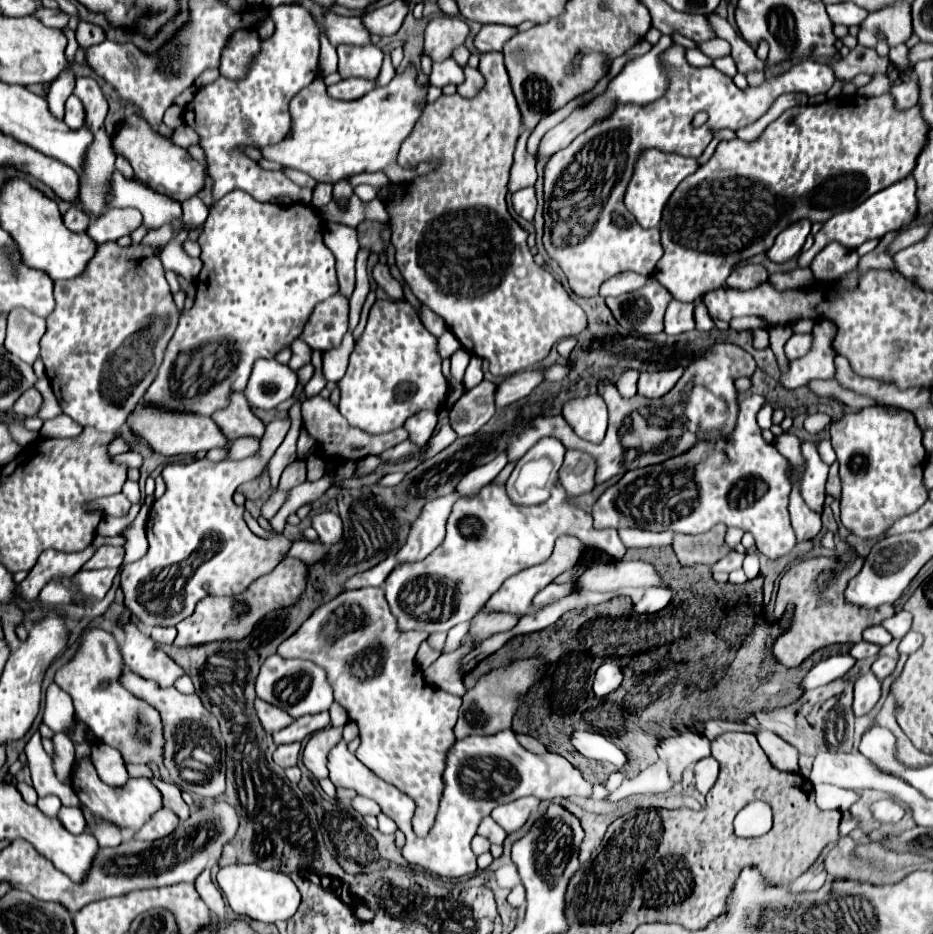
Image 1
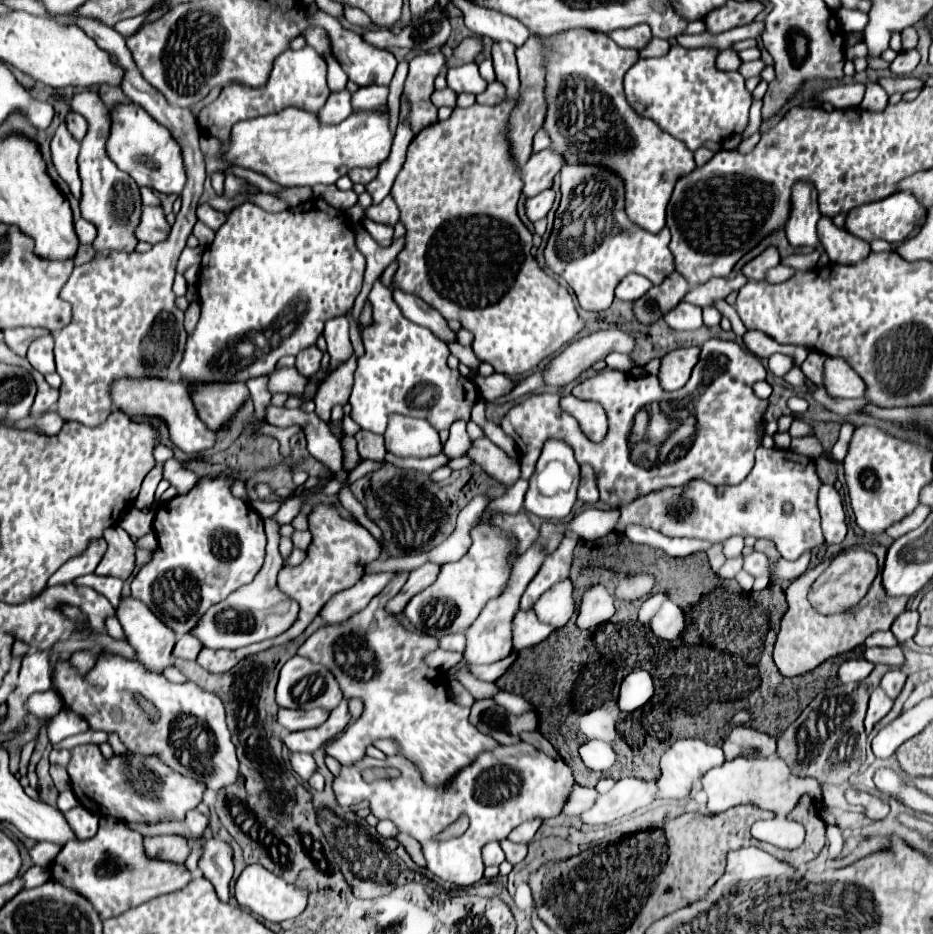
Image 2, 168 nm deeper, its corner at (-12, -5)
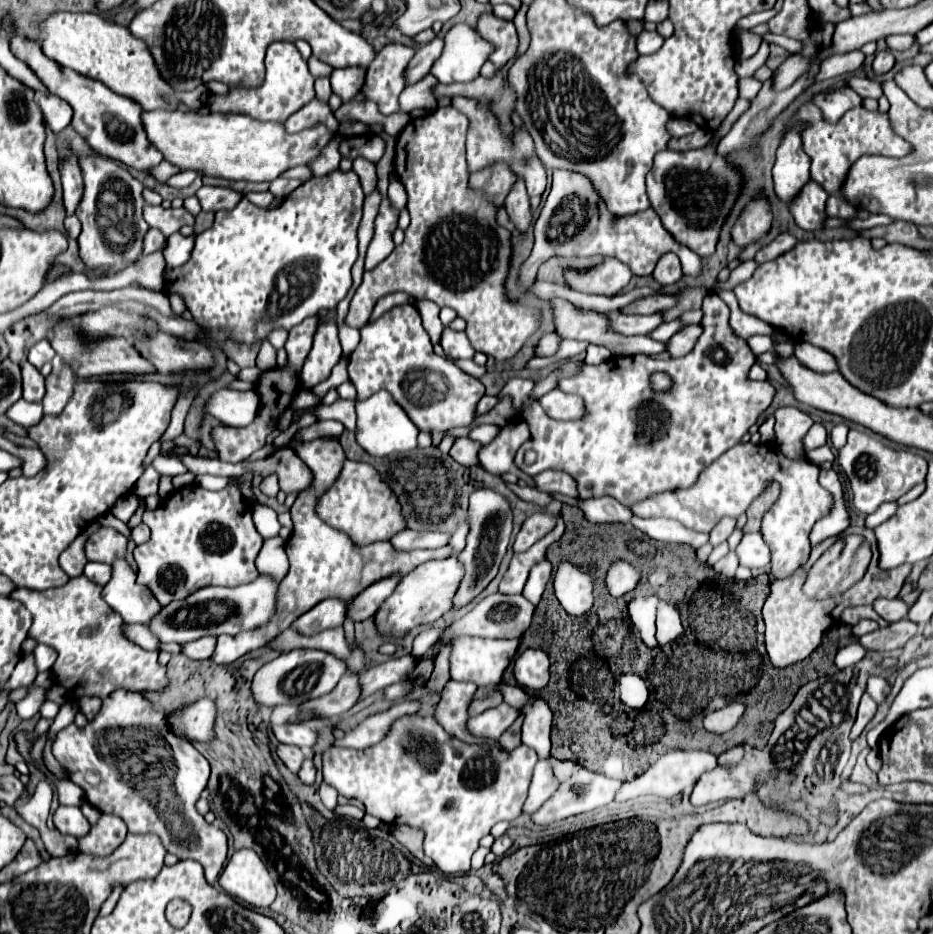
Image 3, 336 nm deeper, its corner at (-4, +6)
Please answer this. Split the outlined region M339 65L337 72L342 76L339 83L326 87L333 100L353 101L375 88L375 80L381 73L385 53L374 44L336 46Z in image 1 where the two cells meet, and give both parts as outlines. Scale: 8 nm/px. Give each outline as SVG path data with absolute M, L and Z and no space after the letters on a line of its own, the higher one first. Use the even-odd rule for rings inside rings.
M374 44L336 46L339 65L337 72L343 79L359 78L376 80L381 73L385 53Z
M349 78L326 87L326 90L333 100L353 101L368 94L372 88L375 88L375 80Z

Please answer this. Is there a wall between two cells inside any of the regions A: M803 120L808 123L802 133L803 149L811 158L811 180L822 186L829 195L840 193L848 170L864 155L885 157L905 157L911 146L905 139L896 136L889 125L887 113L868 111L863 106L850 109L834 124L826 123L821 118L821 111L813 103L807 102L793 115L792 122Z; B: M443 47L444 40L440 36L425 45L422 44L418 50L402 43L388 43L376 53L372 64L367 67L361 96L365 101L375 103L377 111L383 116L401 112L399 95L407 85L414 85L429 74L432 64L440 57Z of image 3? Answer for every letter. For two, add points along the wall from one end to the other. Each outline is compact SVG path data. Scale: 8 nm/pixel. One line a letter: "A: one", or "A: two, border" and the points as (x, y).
A: one
B: two, border (416, 50), (402, 72), (406, 85)

